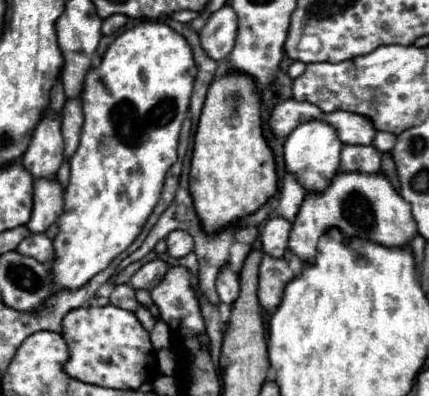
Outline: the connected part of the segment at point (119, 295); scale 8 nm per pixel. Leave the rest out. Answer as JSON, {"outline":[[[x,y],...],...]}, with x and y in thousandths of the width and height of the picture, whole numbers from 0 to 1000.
{"outline":[[[268,720],[263,740],[259,740],[259,770],[296,780],[296,785],[315,785],[324,775],[324,765],[315,755],[315,735],[301,720]]]}

